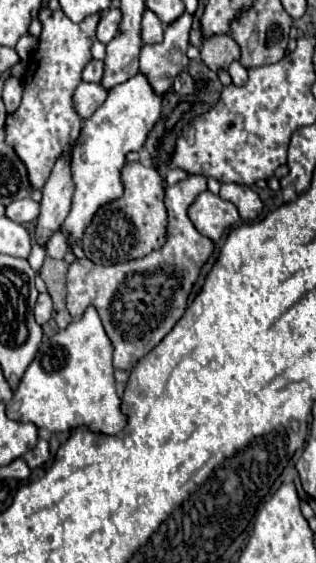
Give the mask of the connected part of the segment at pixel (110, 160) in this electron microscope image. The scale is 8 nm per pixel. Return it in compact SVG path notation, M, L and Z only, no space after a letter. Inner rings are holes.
M139 71L125 83L115 85L109 91L109 97L103 107L99 107L99 111L95 111L85 121L71 161L71 179L75 185L73 205L61 227L61 231L69 235L69 243L81 239L87 223L103 203L109 203L111 199L117 199L123 193L121 169L125 165L125 155L143 147L149 131L161 117L161 101L163 95L157 93L151 87L147 75Z

